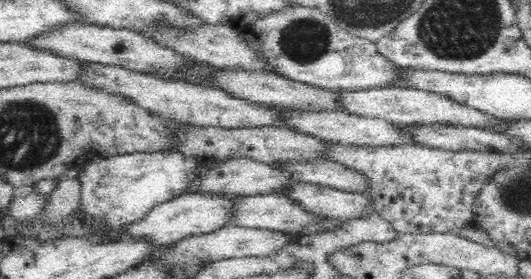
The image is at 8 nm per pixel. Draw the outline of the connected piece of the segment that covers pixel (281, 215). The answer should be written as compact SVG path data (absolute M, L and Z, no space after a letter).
M267 194L260 196L238 196L233 199L233 213L227 226L246 227L250 229L270 229L271 231L296 233L296 236L303 235L302 231L318 216L307 213L296 202L281 194Z

